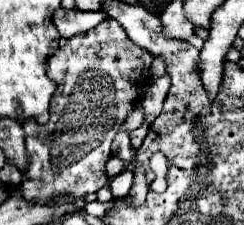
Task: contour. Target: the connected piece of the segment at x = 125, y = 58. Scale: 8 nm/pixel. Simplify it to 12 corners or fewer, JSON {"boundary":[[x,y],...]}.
{"boundary":[[114,19],[48,61],[50,121],[24,121],[22,195],[108,185],[154,55]]}

